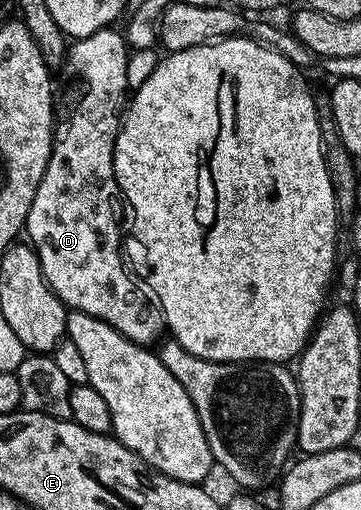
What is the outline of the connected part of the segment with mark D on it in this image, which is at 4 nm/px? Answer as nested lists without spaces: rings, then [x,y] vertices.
[[[115,28],[98,30],[70,43],[66,51],[65,70],[72,74],[71,94],[75,97],[75,103],[71,106],[71,115],[67,118],[63,135],[54,139],[45,176],[41,176],[37,196],[33,196],[33,204],[29,208],[25,234],[31,237],[28,238],[30,245],[35,247],[49,288],[62,300],[64,306],[89,316],[97,316],[97,320],[105,320],[105,324],[117,328],[121,336],[133,340],[139,346],[151,348],[165,334],[163,310],[129,273],[121,249],[121,234],[119,238],[121,195],[115,179],[115,141],[129,102],[125,80],[128,53],[126,37],[120,31],[118,34]]]

